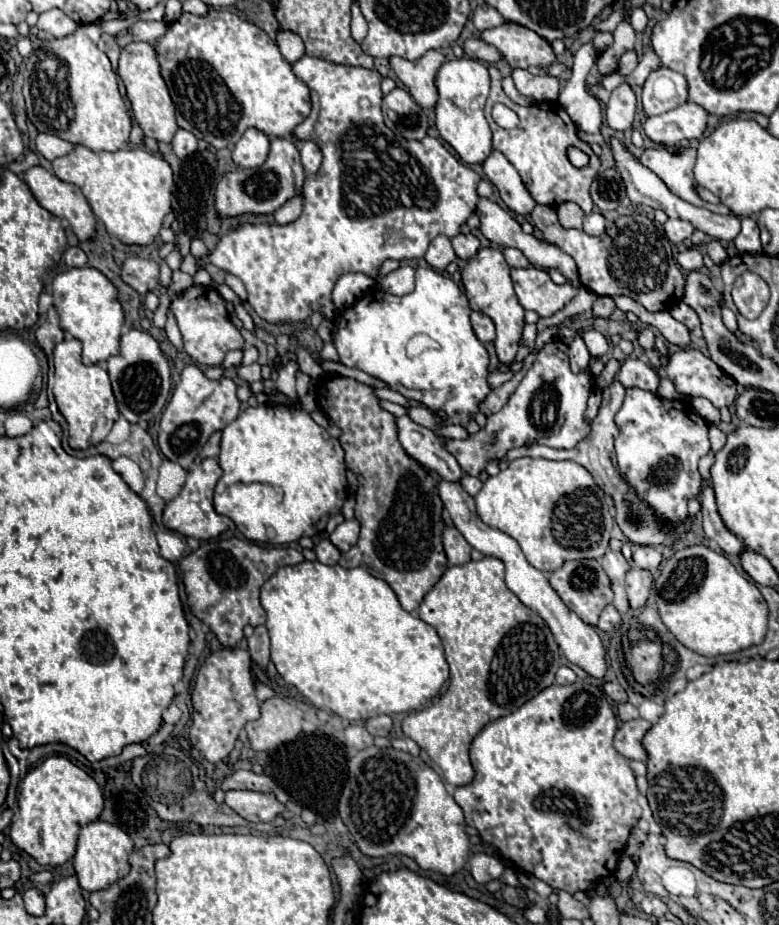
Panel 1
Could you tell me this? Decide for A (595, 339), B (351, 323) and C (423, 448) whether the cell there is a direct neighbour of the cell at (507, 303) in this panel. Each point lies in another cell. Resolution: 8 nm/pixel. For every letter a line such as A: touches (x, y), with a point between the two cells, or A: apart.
A: apart
B: touches (465, 296)
C: apart

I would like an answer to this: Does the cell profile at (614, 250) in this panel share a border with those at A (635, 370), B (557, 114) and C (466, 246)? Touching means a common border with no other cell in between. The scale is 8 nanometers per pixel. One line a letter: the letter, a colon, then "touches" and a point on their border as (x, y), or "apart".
A: apart
B: touches (546, 205)
C: apart

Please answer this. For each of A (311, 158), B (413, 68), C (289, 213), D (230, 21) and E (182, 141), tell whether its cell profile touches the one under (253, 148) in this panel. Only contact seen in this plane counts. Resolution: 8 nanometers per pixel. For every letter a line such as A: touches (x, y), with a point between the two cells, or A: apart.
A: apart
B: apart
C: apart
D: touches (250, 128)
E: apart

